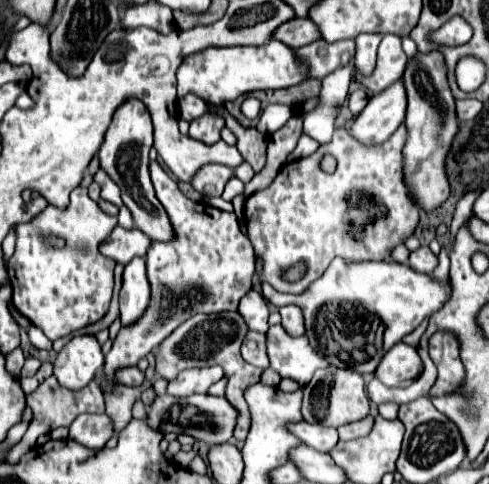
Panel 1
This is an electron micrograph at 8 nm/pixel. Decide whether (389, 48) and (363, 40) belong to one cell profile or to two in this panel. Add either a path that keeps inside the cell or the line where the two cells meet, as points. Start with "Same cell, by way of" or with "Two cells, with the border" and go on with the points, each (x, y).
Two cells, with the border (354, 73), (360, 74), (362, 77), (368, 77), (368, 75), (373, 74), (374, 67), (376, 67), (377, 63), (378, 47), (381, 43), (382, 35)

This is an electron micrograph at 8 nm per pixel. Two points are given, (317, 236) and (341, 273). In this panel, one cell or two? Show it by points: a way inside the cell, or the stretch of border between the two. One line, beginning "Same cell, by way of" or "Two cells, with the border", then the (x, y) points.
Two cells, with the border (262, 281), (267, 281), (277, 292), (299, 295), (306, 292), (307, 288), (325, 273), (329, 264), (336, 257), (341, 257), (346, 263), (392, 259)

